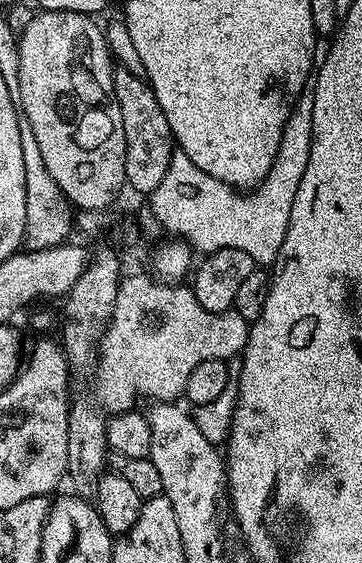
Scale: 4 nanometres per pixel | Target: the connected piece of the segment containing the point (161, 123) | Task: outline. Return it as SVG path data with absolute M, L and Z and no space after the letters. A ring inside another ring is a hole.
M115 67L114 93L124 126L126 184L138 192L149 194L156 190L156 186L160 186L160 178L164 178L168 170L168 162L176 151L176 145L168 118L164 118L164 110L160 110L160 102L156 102L156 94L150 89L149 83L135 72L130 68Z

